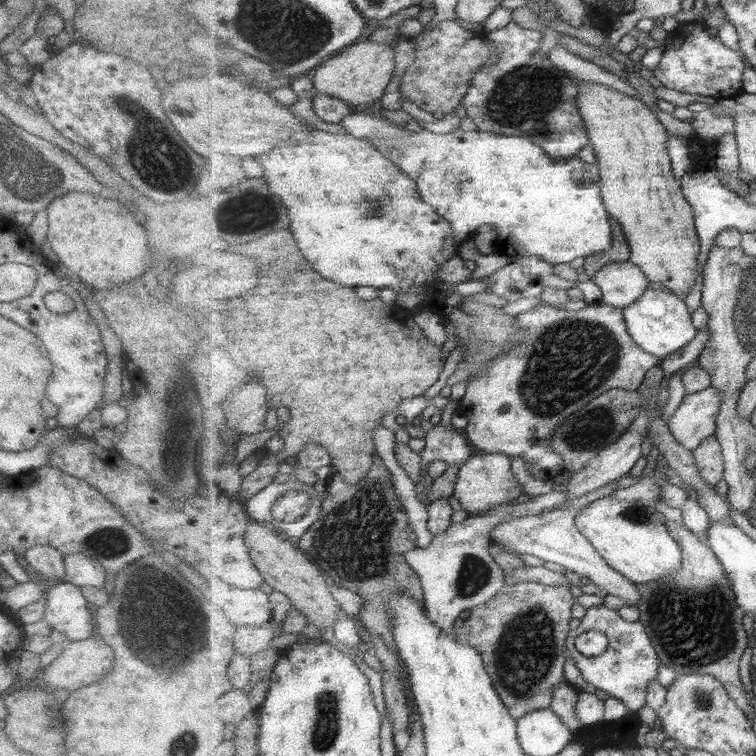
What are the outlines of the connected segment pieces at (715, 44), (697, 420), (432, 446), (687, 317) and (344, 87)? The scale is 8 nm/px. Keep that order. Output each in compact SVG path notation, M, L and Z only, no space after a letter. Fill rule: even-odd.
M689 23L677 26L672 42L665 47L661 64L653 71L663 86L679 91L718 99L731 99L744 94L744 74L749 64L743 53L727 48L719 36L711 36L708 26Z
M713 386L684 395L681 404L668 420L671 432L679 444L694 451L705 438L716 434L721 401L723 396Z
M440 422L428 430L425 440L425 452L421 454L425 464L443 460L451 466L457 464L458 467L462 467L469 460L469 456L473 456L473 450L465 440L465 433L444 427Z
M648 289L637 302L624 309L629 333L635 342L649 354L658 356L661 363L673 352L687 348L689 342L698 336L692 314L683 298L679 298L673 292Z
M366 40L325 60L313 71L311 77L317 93L329 94L333 98L362 109L364 106L378 106L383 103L386 89L394 80L395 66L397 63L393 44Z

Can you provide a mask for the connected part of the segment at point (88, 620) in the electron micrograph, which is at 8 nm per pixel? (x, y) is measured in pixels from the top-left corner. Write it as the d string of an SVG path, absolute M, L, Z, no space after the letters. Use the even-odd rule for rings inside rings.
M66 581L53 582L53 585L46 591L47 604L41 620L44 620L52 630L61 633L67 641L81 641L94 635L94 622L89 608L87 608L87 602L81 595L80 589L73 584Z

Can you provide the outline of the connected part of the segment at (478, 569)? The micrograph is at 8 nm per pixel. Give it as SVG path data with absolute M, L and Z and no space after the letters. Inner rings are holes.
M568 488L551 490L544 495L534 498L525 498L513 504L490 508L481 514L468 517L465 520L453 523L443 534L435 536L429 548L417 547L406 552L407 563L414 568L421 578L422 588L426 599L427 613L435 626L447 635L456 637L453 624L463 610L482 606L492 600L506 585L504 570L489 554L491 546L491 532L499 522L519 516L539 516L559 508L567 502Z

